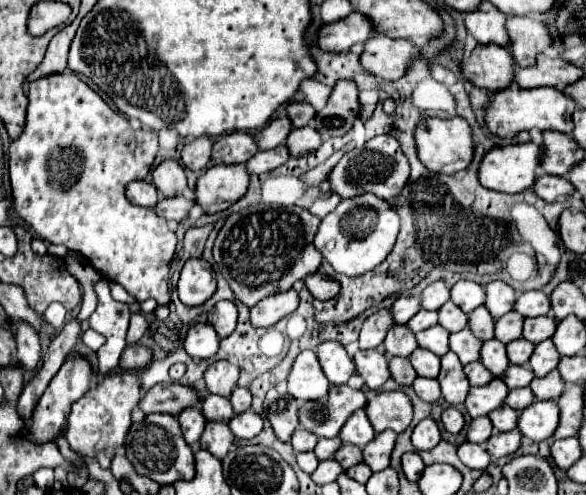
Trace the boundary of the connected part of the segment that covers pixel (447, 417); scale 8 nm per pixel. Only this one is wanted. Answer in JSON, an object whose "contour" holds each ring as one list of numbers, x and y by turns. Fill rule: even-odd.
{"contour":[[449,406,447,410,443,410,443,414,441,414,441,422,443,422,445,430,451,432,451,434,459,434,461,428,465,426,465,418,463,418,463,414,461,414,457,408,453,408,453,406]]}

